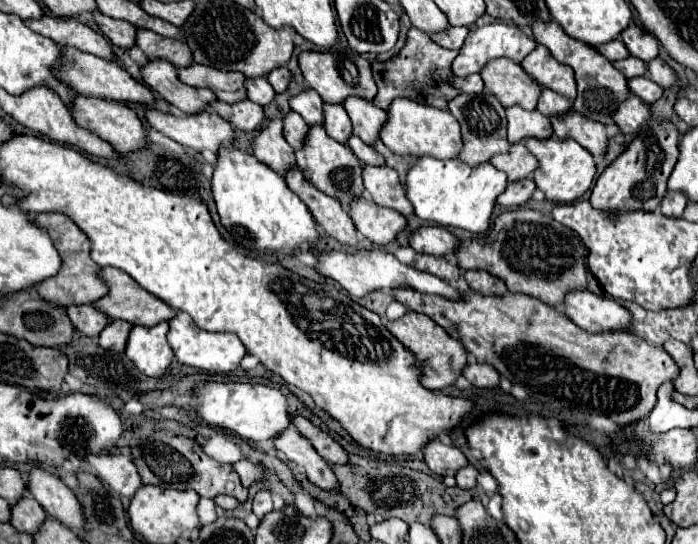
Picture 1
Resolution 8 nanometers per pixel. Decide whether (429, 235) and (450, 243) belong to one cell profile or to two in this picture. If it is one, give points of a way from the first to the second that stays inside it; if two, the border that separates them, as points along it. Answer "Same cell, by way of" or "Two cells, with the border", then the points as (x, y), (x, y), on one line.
Same cell, by way of (446, 247)

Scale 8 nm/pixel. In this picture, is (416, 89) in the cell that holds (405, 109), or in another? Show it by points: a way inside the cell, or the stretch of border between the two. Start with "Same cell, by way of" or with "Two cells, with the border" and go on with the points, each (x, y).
Two cells, with the border (387, 111), (390, 109), (392, 102), (396, 98), (412, 99), (416, 102), (419, 102), (420, 104), (427, 104), (433, 106), (434, 108), (449, 111)

